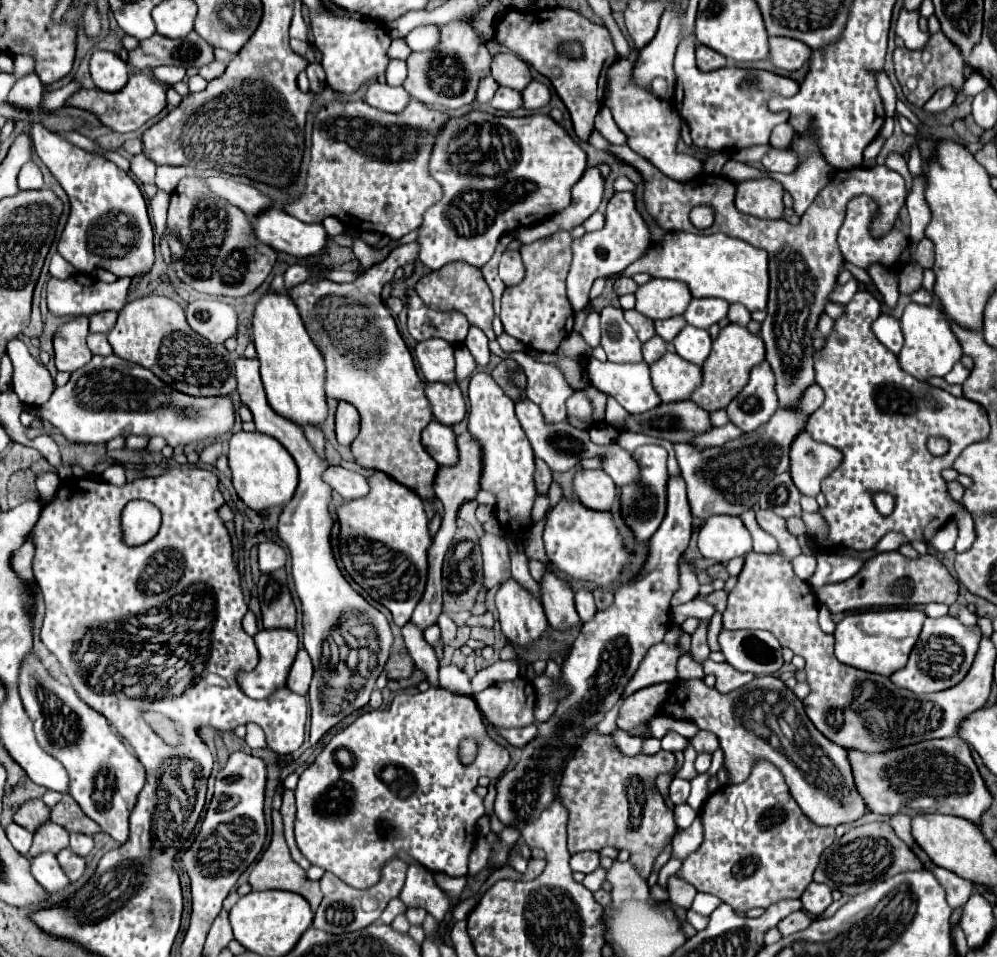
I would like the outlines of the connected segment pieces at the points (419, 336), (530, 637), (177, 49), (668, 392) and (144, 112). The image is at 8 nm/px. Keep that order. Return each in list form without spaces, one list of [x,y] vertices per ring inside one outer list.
[[[410,291],[408,297],[408,331],[416,341],[440,337],[452,345],[462,345],[468,333],[468,321],[460,313],[442,313],[426,307],[422,299]]]
[[[506,579],[496,593],[502,633],[518,645],[530,645],[548,627],[542,603],[516,579]]]
[[[190,31],[182,39],[166,39],[154,33],[150,39],[128,51],[128,65],[134,69],[154,69],[160,65],[176,67],[204,67],[214,61],[214,49],[200,39],[196,31]]]
[[[666,353],[650,365],[650,377],[662,403],[676,403],[690,399],[692,391],[702,383],[702,369],[676,353]]]
[[[134,73],[126,87],[118,93],[74,93],[66,99],[64,107],[76,107],[94,113],[108,129],[116,133],[130,133],[140,129],[148,119],[156,117],[166,107],[166,91],[168,85],[156,81],[148,73]]]

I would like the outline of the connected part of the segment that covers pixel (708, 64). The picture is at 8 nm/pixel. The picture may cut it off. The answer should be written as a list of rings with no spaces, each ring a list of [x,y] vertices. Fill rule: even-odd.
[[[698,45],[698,47],[696,47],[696,65],[698,65],[700,71],[710,73],[710,71],[728,67],[728,59],[722,57],[722,55],[718,55],[716,51],[710,51],[710,49],[704,47],[704,45]]]

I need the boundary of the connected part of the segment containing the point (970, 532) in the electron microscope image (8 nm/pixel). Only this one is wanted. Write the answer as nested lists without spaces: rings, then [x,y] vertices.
[[[962,517],[960,523],[958,523],[958,539],[956,539],[956,553],[962,553],[962,551],[968,551],[972,547],[976,539],[976,533],[974,533],[974,523],[970,517]]]

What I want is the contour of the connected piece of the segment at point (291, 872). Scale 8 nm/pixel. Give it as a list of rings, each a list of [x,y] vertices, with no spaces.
[[[272,811],[272,841],[270,841],[268,849],[264,851],[264,855],[260,857],[260,861],[254,865],[254,869],[252,869],[252,873],[248,877],[248,883],[252,885],[252,891],[284,889],[284,891],[298,893],[298,895],[302,895],[310,903],[312,911],[316,911],[320,901],[322,901],[322,891],[320,891],[318,881],[310,881],[306,877],[306,871],[302,867],[298,867],[298,863],[294,863],[294,859],[290,857],[290,851],[288,851],[288,845],[284,841],[284,833],[282,833],[280,811]]]

